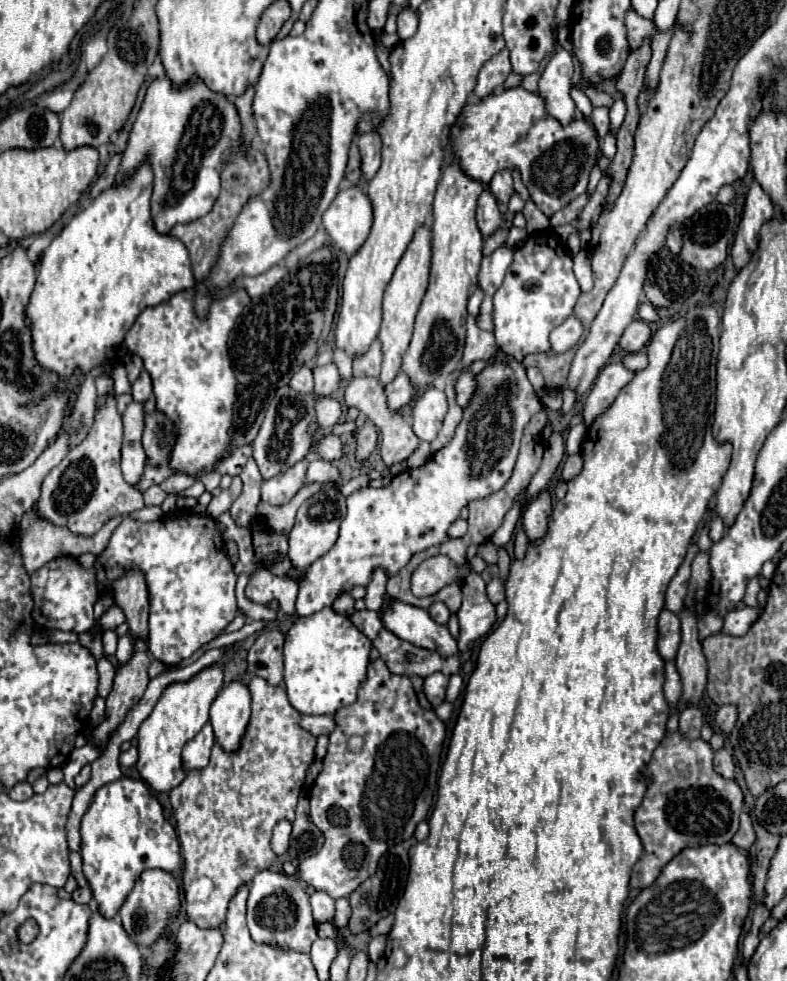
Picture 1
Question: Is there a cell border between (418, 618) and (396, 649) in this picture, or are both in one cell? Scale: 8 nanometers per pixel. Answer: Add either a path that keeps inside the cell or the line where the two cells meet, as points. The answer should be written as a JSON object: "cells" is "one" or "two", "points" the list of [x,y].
{"cells":"two","points":[[383,627],[393,632],[398,638],[414,644],[414,646],[436,650],[442,656],[453,656],[455,653],[461,652]]}

